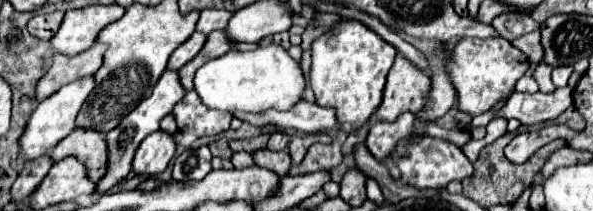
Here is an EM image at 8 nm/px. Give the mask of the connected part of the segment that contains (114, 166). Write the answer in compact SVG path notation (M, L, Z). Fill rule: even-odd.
M165 69L165 73L161 75L161 79L157 81L151 97L147 97L145 101L141 101L113 131L107 133L107 145L109 145L109 173L97 183L97 191L107 191L111 187L117 185L117 181L121 181L127 173L129 173L129 163L133 161L133 153L135 149L139 147L139 143L151 135L153 131L159 129L159 121L171 113L173 105L185 95L185 89L183 85L179 83L179 73L177 71L171 71L171 69Z

